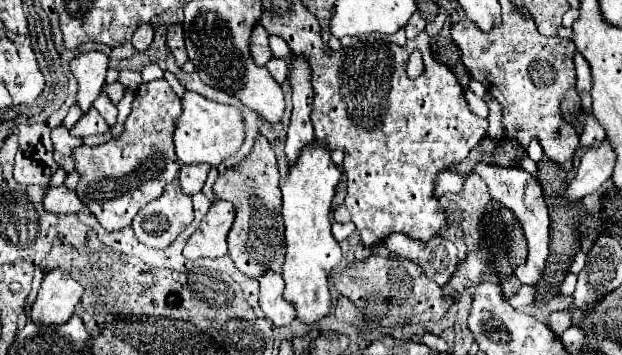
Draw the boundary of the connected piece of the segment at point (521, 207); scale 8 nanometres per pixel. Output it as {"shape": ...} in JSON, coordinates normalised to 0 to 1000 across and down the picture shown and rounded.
{"shape":[[[768,459],[762,470],[762,482],[781,510],[781,521],[788,527],[788,549],[794,566],[801,566],[807,583],[826,594],[826,606],[833,611],[833,623],[839,628],[842,645],[842,668],[849,685],[849,730],[839,752],[830,758],[830,780],[839,797],[865,797],[865,780],[871,780],[875,746],[878,746],[878,724],[881,724],[881,690],[884,690],[884,617],[881,617],[881,589],[878,572],[871,561],[871,532],[865,515],[859,515],[859,504],[836,470],[826,476],[807,476],[797,465],[781,465],[781,459]]]}

